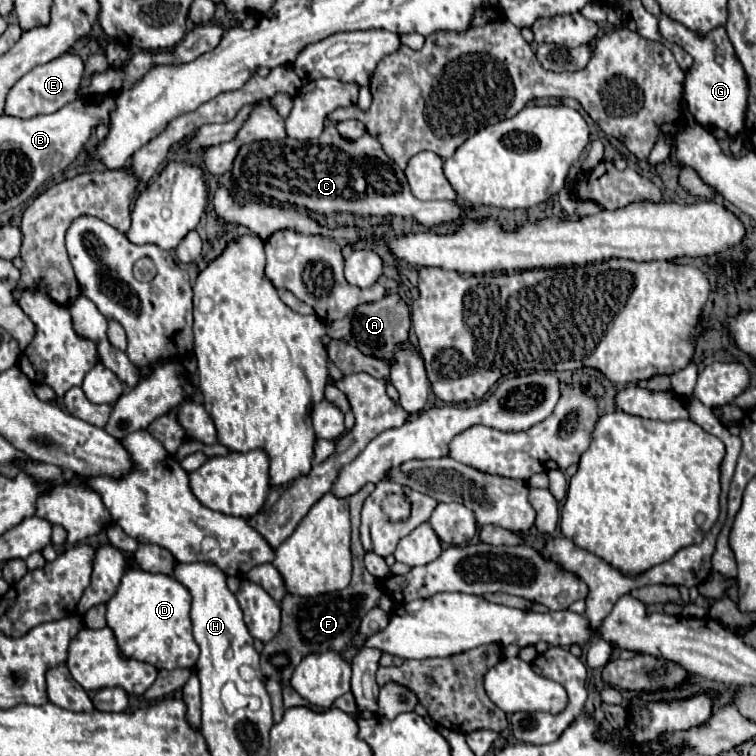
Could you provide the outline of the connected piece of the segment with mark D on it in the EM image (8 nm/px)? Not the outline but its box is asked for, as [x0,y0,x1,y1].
[106,569,198,669]

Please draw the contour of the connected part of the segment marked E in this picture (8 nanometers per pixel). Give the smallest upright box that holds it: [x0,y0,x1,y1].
[4,53,82,119]

